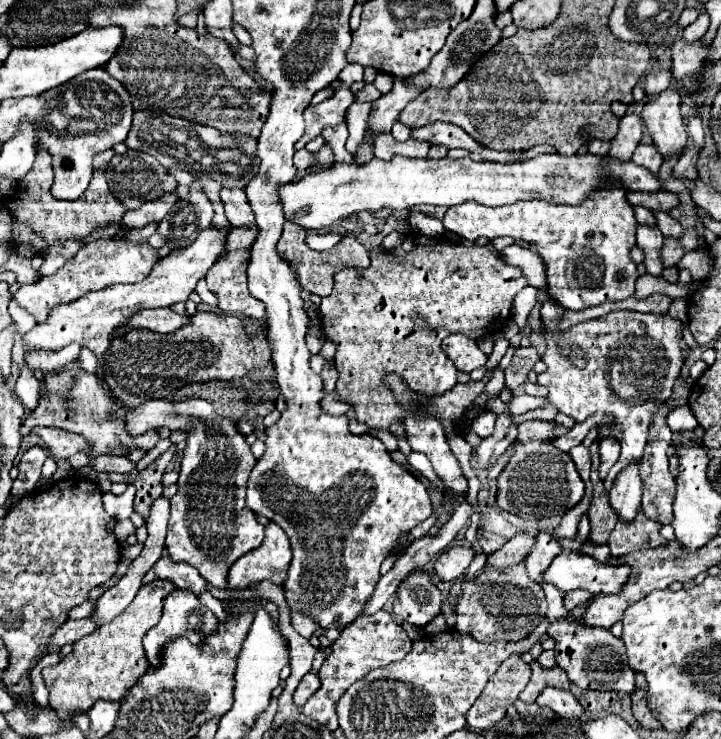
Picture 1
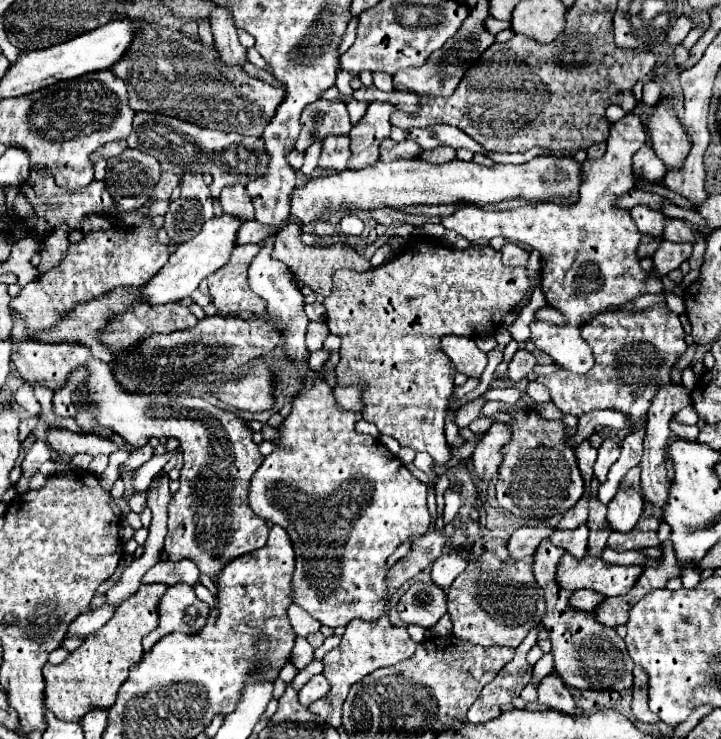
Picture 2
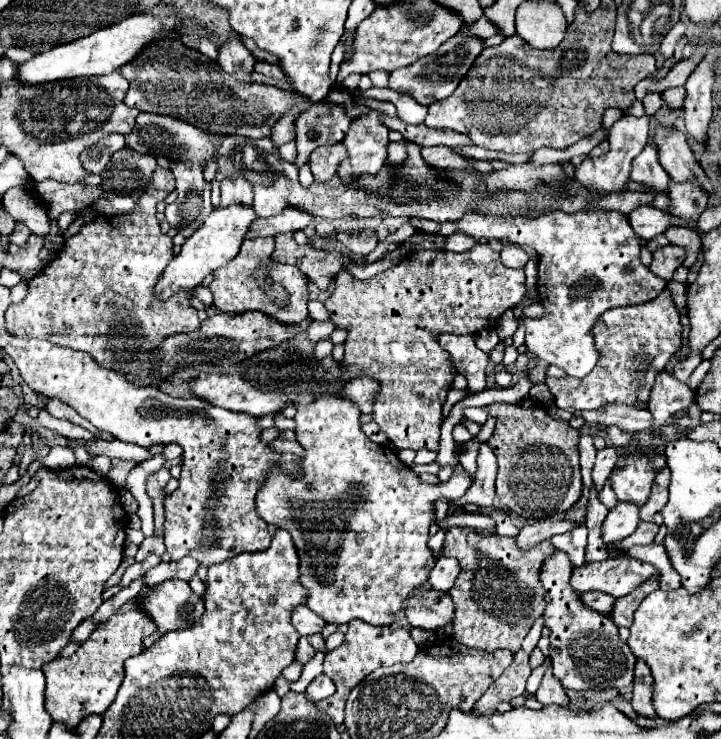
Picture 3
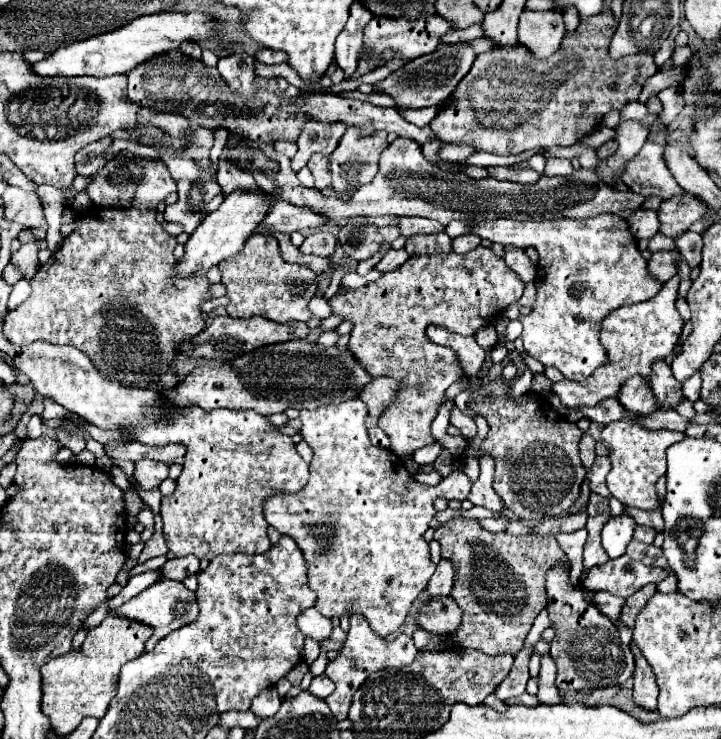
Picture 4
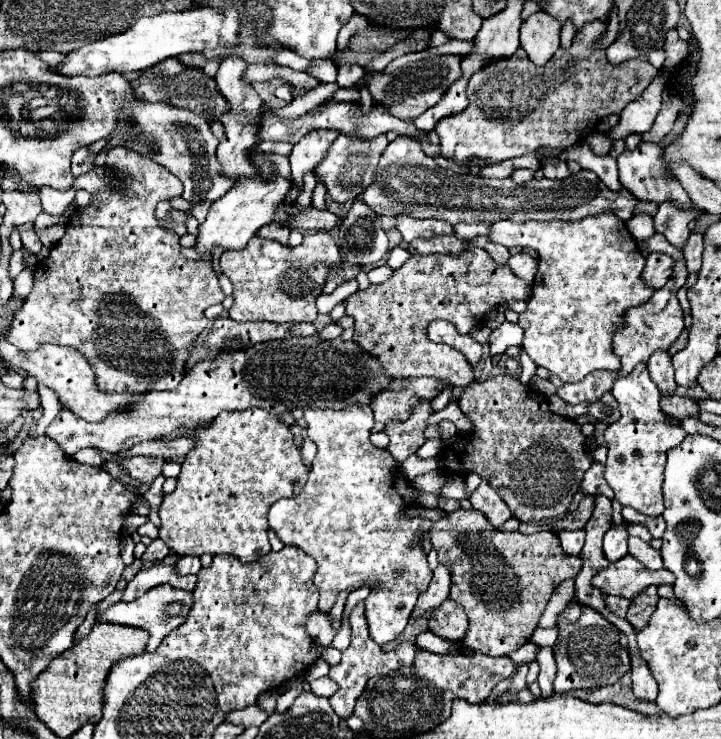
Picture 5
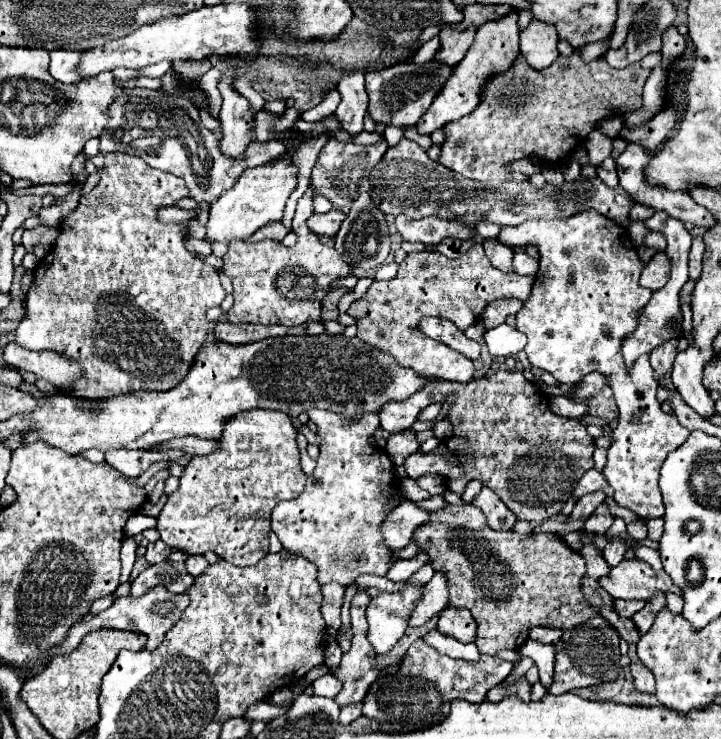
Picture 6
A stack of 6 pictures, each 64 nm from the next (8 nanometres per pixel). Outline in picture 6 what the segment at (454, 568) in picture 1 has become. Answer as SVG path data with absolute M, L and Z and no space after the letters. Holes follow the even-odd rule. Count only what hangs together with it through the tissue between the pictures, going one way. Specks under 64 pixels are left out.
M436 572L432 580L424 586L424 594L410 614L410 626L422 626L428 618L436 616L448 606L448 580L442 572Z

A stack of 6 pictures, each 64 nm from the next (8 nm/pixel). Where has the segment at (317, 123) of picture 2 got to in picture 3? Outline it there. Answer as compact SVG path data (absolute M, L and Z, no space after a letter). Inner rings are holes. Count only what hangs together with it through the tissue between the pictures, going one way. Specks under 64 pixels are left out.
M320 101L314 108L308 108L296 120L296 166L302 166L318 146L340 142L346 136L350 122L352 120L341 107L329 108Z

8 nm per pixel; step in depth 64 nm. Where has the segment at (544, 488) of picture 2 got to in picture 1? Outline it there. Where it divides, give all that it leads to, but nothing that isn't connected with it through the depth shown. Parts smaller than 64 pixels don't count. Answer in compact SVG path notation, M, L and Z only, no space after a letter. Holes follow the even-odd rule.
M528 420L528 422L522 422L518 426L518 442L520 444L514 450L514 454L510 456L508 466L498 476L496 504L498 504L500 510L516 514L524 520L542 520L542 518L548 518L548 516L562 516L582 500L584 482L582 482L574 462L570 460L570 456L566 452L560 452L560 450L548 446L548 440L554 438L552 426L554 426L552 422L544 422L544 420Z

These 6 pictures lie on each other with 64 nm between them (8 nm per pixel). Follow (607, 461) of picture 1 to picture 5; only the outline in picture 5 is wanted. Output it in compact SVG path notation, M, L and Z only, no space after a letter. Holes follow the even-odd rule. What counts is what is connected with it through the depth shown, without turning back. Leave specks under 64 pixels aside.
M594 462L592 466L590 466L590 470L586 472L586 476L584 476L584 480L582 480L582 490L586 492L586 494L604 494L604 496L608 496L610 500L614 498L614 492L610 490L610 486L606 484L606 480L604 480L604 464L600 464L600 462Z

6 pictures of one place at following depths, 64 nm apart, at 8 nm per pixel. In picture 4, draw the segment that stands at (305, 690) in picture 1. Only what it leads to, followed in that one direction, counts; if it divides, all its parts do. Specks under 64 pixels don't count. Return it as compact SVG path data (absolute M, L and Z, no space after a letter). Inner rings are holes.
M322 674L322 676L316 676L316 678L312 680L308 692L312 692L314 696L320 696L320 698L324 700L324 698L328 698L328 696L334 692L334 684L332 684L332 680L330 680L328 676Z

